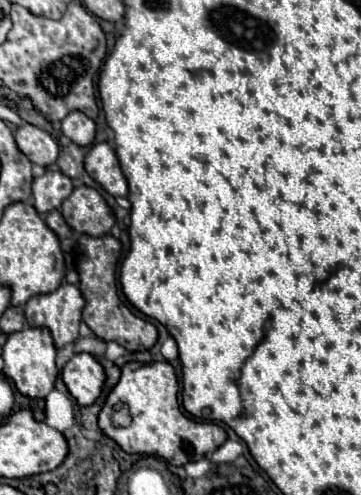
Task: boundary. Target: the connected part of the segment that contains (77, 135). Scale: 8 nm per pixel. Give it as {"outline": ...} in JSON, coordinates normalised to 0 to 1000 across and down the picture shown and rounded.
{"outline":[[[194,226],[172,242],[172,271],[188,275],[211,295],[249,295],[266,275],[266,255],[260,246],[233,234],[227,226]]]}

